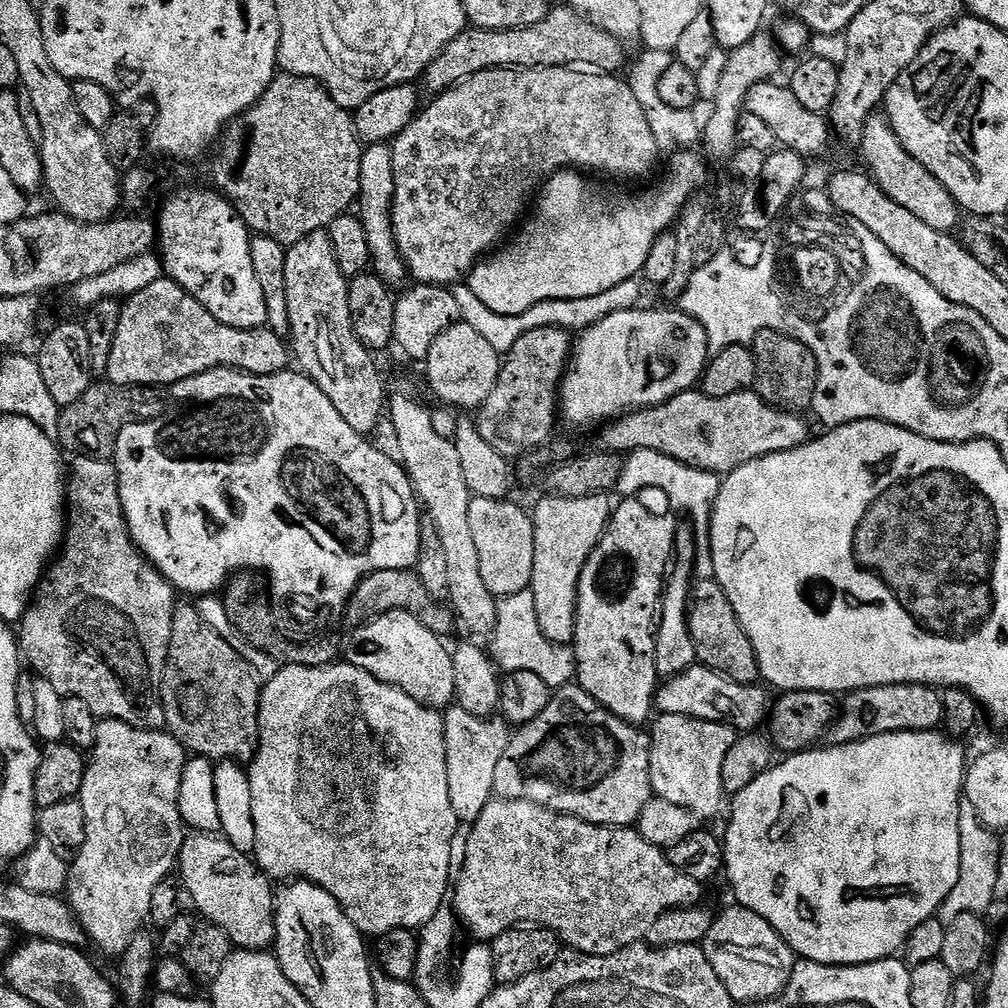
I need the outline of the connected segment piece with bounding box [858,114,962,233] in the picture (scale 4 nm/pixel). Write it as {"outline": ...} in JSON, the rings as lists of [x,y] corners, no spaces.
{"outline":[[[874,114],[866,122],[866,130],[858,145],[858,151],[864,155],[863,167],[867,175],[876,181],[876,185],[887,196],[894,198],[898,206],[903,206],[904,209],[910,210],[910,214],[915,214],[921,222],[926,222],[926,226],[934,226],[934,230],[939,232],[951,233],[961,223],[960,205],[948,193],[946,186],[942,186],[942,182],[938,182],[938,178],[934,178],[934,174],[930,174],[930,170],[926,170],[926,166],[922,166],[918,158],[911,156],[906,146],[902,146],[887,115]]]}

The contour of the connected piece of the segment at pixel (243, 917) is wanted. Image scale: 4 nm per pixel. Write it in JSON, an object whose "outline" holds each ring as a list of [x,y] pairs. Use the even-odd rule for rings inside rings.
{"outline":[[[192,832],[185,835],[184,845],[178,861],[179,883],[190,891],[194,898],[195,911],[204,915],[209,924],[226,930],[237,949],[250,952],[268,950],[276,943],[276,892],[273,881],[261,872],[255,859],[247,853],[240,852],[223,835],[214,832]]]}

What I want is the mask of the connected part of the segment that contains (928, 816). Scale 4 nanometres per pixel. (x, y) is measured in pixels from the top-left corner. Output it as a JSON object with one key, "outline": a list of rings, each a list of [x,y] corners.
{"outline":[[[943,731],[895,732],[871,736],[853,744],[832,744],[828,748],[813,747],[806,752],[789,755],[781,762],[773,763],[746,790],[735,793],[732,817],[728,820],[728,833],[723,833],[724,872],[732,883],[735,903],[754,910],[782,937],[797,957],[819,964],[869,964],[875,960],[887,960],[901,951],[914,926],[933,919],[939,913],[942,902],[958,883],[958,866],[962,862],[962,846],[958,834],[960,806],[964,791],[963,743],[949,738]]]}

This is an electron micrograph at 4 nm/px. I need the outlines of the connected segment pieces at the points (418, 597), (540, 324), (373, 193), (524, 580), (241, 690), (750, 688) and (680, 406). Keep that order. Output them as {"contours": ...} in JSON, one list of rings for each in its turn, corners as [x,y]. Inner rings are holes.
{"contours":[[[[406,568],[378,570],[367,576],[348,601],[346,620],[349,620],[349,625],[359,626],[391,612],[409,612],[410,615],[418,618],[418,622],[422,622],[422,626],[426,626],[441,638],[448,638],[452,632],[452,624],[454,625],[454,613],[451,607],[432,598],[422,586],[419,574],[415,570]]],[[[639,279],[627,280],[626,282],[618,282],[618,286],[614,286],[614,290],[606,290],[602,294],[594,294],[590,298],[547,300],[541,304],[535,304],[530,310],[526,310],[517,316],[494,314],[494,310],[487,308],[474,295],[474,290],[468,288],[467,283],[453,284],[451,290],[458,302],[460,320],[474,326],[474,330],[478,330],[478,334],[482,334],[482,338],[486,338],[486,342],[490,342],[490,346],[494,346],[496,352],[506,354],[512,349],[514,342],[518,342],[518,338],[522,338],[522,334],[526,334],[530,330],[563,328],[569,333],[579,334],[586,328],[593,328],[595,324],[602,322],[602,318],[606,318],[610,314],[625,312],[637,307],[641,303],[640,284]]],[[[391,143],[367,145],[362,154],[358,215],[366,230],[366,242],[370,242],[371,271],[389,286],[397,286],[396,284],[409,279],[408,267],[404,264],[402,254],[398,250],[398,242],[394,238],[392,203],[395,189],[394,154]]],[[[473,496],[470,502],[470,531],[474,537],[478,549],[478,563],[482,570],[482,579],[486,581],[486,590],[497,598],[503,598],[510,594],[527,592],[532,587],[532,575],[534,574],[534,526],[531,515],[523,512],[516,504],[511,504],[511,499],[495,500],[494,498],[482,498]]],[[[177,603],[170,650],[160,687],[167,731],[193,757],[248,762],[260,744],[261,681],[252,667],[198,614],[195,603]]],[[[695,663],[682,674],[667,677],[657,687],[654,708],[662,716],[685,716],[695,720],[719,720],[728,724],[737,733],[748,734],[765,723],[770,711],[770,696],[759,683],[739,684],[710,670],[705,664]],[[761,688],[761,689],[760,689]]],[[[689,390],[658,406],[638,408],[605,423],[603,447],[617,454],[654,450],[686,466],[727,474],[751,460],[808,443],[810,433],[804,418],[767,404],[755,390],[730,394],[730,398],[710,398],[699,390]]]]}

